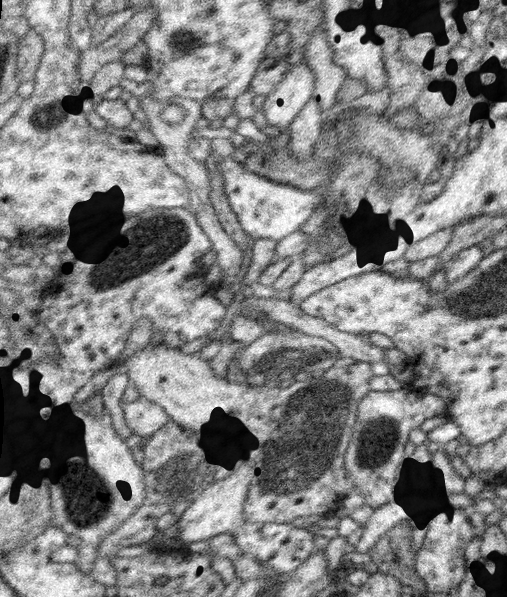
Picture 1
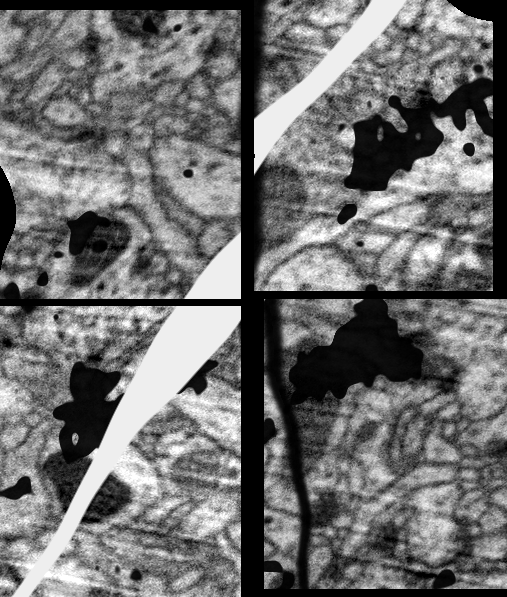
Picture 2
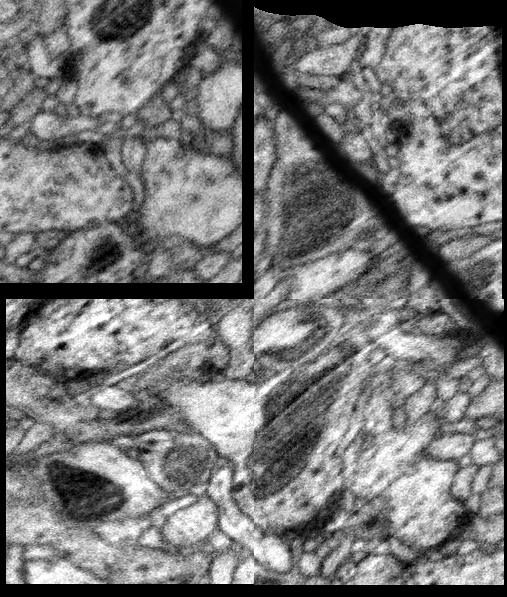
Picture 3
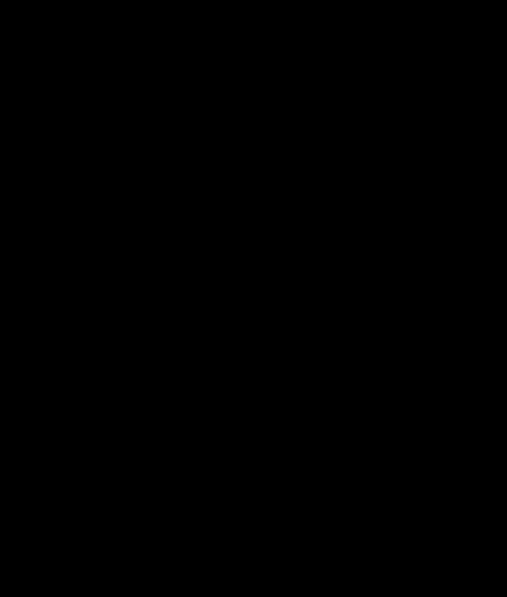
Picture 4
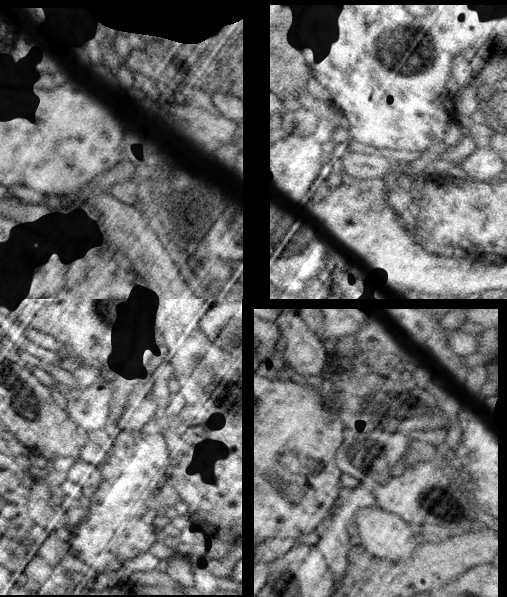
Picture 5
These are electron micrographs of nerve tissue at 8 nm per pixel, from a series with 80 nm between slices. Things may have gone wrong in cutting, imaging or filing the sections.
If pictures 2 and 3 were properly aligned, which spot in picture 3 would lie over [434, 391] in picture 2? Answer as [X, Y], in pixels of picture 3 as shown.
[449, 364]

